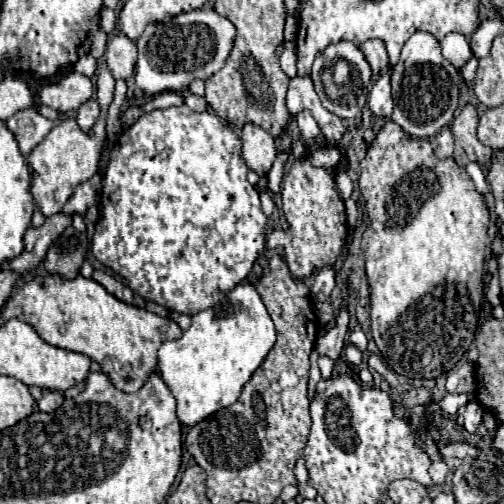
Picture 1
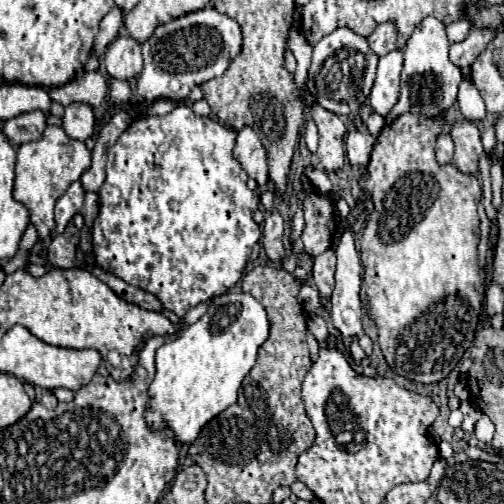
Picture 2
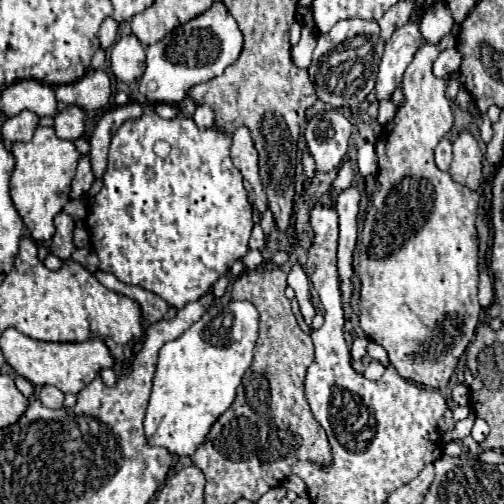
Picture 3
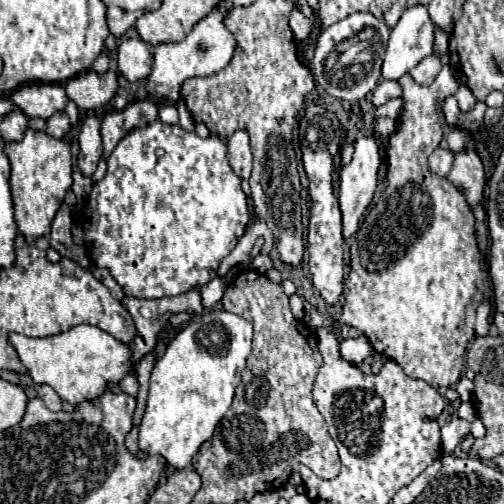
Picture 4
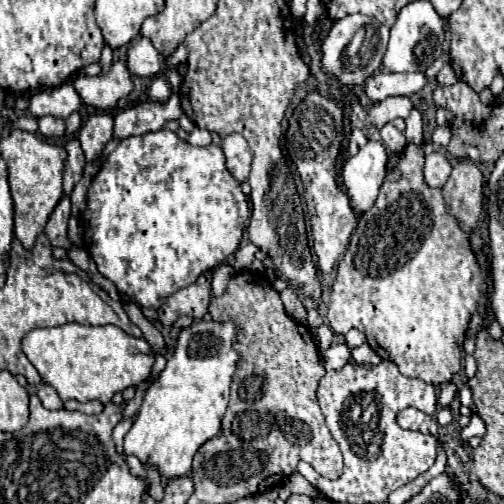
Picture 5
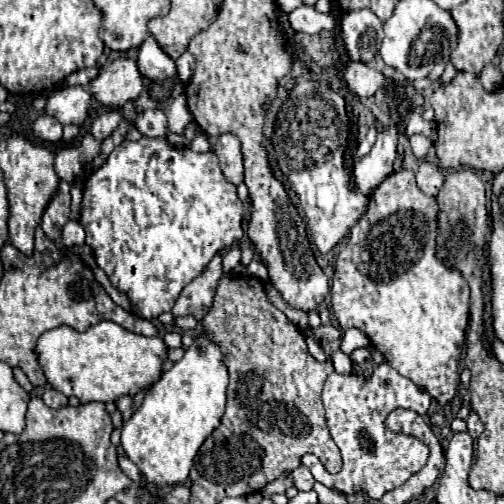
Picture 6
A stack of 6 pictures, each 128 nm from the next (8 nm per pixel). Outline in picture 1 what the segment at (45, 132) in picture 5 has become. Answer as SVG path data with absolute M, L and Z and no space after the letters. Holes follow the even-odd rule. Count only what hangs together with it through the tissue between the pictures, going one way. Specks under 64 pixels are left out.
M92 98L92 100L88 100L86 104L80 106L78 116L76 116L76 122L80 124L80 128L84 132L88 132L94 126L94 122L98 120L98 116L100 116L100 104L98 104L96 98Z

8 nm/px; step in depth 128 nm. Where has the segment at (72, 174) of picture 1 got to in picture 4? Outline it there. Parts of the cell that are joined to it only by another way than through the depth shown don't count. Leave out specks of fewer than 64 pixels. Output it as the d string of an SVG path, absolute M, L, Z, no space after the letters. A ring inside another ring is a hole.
M28 128L20 142L10 142L4 146L6 156L12 164L10 188L14 200L14 218L18 230L24 234L26 242L34 242L40 236L48 236L50 224L66 196L72 188L72 152L66 140L48 136L46 132Z

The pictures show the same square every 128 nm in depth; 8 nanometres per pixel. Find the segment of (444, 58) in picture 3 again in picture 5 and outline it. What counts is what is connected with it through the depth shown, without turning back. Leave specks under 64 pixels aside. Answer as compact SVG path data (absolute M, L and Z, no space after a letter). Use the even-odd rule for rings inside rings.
M450 63L444 65L441 71L437 74L436 81L441 86L450 86L458 81ZM376 72L364 82L364 90L372 102L382 102L390 96L412 96L424 90L430 84L430 78L424 72Z

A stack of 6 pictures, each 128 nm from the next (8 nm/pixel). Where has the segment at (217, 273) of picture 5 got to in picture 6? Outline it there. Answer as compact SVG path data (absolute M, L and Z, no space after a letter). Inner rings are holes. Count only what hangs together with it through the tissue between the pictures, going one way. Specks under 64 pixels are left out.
M232 246L222 256L222 270L224 270L224 274L230 274L238 264L240 264L240 248L238 246Z

